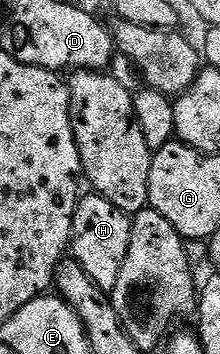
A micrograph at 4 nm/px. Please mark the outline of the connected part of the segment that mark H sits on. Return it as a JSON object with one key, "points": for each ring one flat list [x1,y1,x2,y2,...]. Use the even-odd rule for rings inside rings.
{"points":[[88,192,81,197,74,212,72,225,72,244,70,254,80,265,82,272,98,284,106,292,111,292,114,284,118,284,118,276,122,273,122,264,126,264,126,252,130,252,130,232,132,219,122,208,114,208,110,200,95,192]]}

